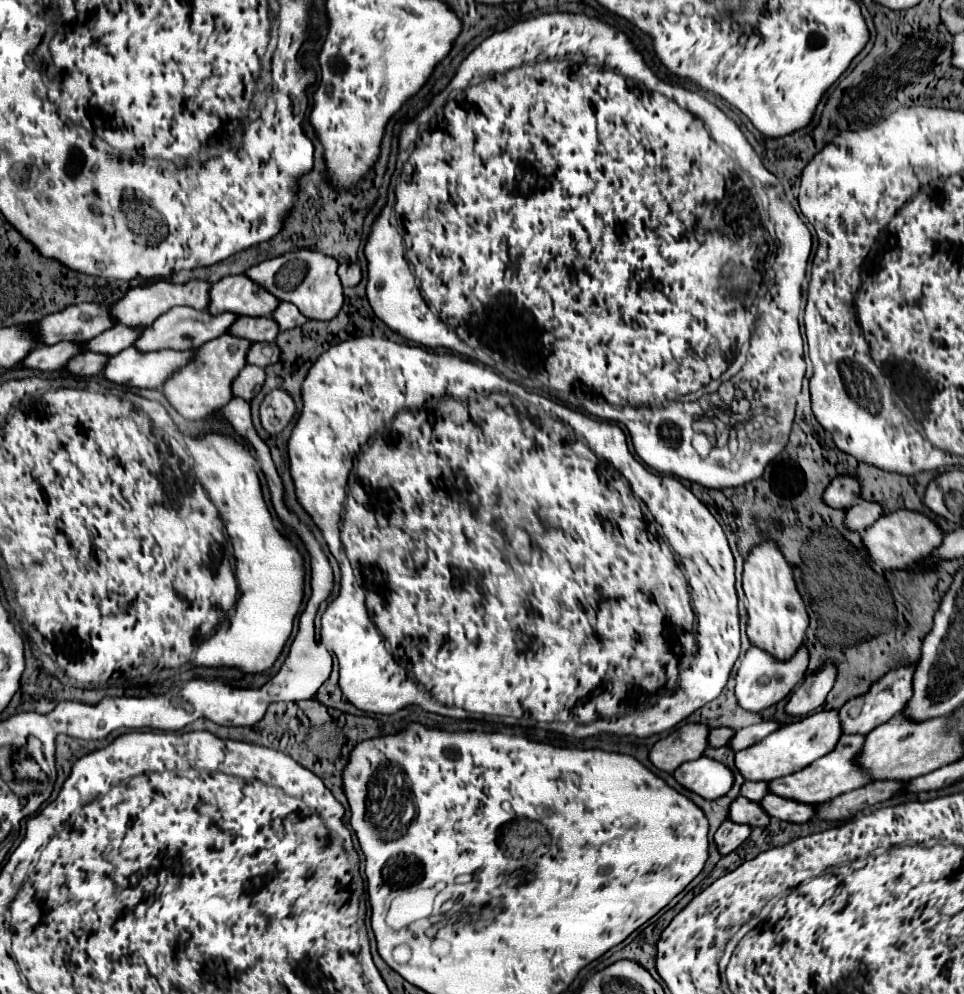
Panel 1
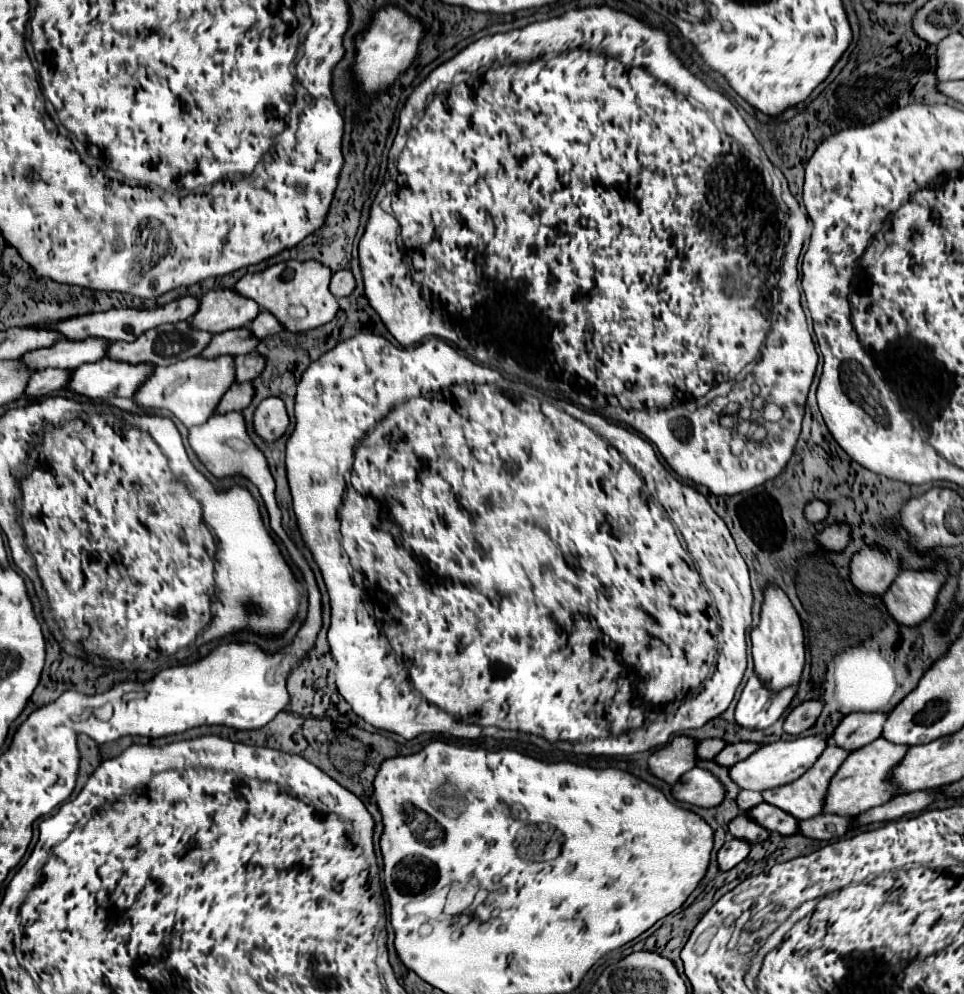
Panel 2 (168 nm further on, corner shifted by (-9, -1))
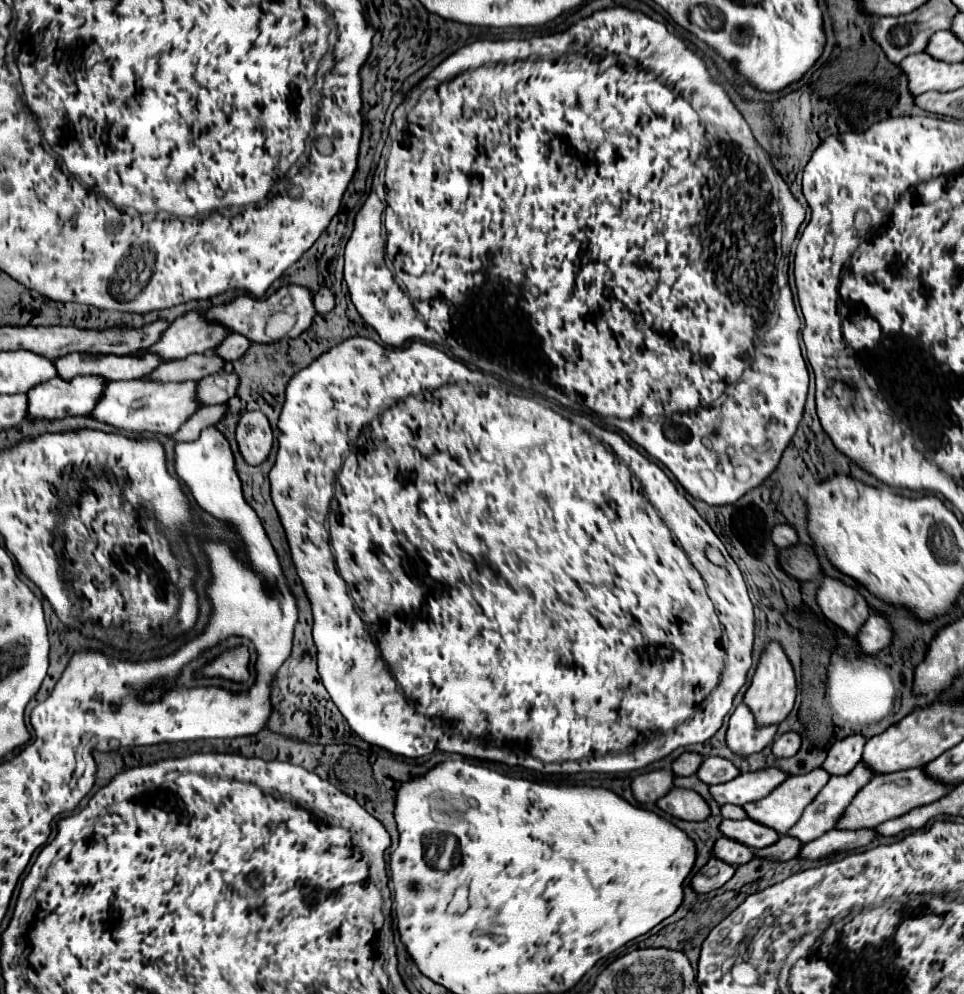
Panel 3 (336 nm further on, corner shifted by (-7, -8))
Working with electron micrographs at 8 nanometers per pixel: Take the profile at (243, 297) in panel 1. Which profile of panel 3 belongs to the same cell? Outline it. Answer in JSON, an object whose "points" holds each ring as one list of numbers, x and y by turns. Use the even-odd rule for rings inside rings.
{"points":[[187,312,177,318,151,348,139,350,133,356,145,356,149,352,157,354,163,362,181,360,189,354,205,354,217,348,227,334,229,330,221,324,209,324,203,312]]}

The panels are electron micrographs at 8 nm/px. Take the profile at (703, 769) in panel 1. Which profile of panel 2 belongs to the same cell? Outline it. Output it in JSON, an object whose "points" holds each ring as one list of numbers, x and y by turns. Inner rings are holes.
{"points":[[693,767,673,785,673,797,699,807,717,807,725,799,725,787,709,769]]}

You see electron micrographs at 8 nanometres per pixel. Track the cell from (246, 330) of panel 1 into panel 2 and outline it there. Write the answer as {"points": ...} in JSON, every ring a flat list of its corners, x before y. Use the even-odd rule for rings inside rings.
{"points":[[229,329,225,333,213,335,207,349,201,353,203,357,219,357,219,355,247,355,255,351,259,345,257,337,249,333,249,329]]}

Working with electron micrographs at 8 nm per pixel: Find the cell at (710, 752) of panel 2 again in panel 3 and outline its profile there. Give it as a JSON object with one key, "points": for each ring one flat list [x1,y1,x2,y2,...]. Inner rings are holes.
{"points":[[683,752,673,764,671,764,671,770,675,776,691,776,697,772,697,768,701,766,703,758,699,754,693,754,693,752]]}

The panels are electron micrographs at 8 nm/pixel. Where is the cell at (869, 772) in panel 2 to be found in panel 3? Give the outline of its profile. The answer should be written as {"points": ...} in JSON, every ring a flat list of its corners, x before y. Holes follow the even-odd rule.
{"points":[[857,764,857,768,851,770,851,772,845,774,845,776,831,776,829,782,823,786,823,790,815,796,815,800,805,808,803,816,799,818,799,822,797,822,793,828,789,828,787,836,797,838,799,842,807,844,807,842,811,842,811,840,823,836,825,832,829,832,829,830,837,824,837,820,843,816,845,808,851,804,851,800,855,798,855,794,857,794,869,780,871,780,871,772,869,772,863,764]]}

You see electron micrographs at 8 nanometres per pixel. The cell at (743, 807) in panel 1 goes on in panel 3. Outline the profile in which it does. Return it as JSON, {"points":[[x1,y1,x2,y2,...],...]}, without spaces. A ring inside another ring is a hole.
{"points":[[719,838,713,846,713,858,719,858,731,866,739,866,739,864,747,864,753,856,753,850,735,842,735,840,729,840,729,838]]}

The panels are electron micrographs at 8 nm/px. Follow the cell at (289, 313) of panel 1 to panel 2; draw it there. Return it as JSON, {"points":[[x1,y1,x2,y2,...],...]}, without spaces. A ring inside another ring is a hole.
{"points":[[265,309,253,319,251,323,251,333,257,337,257,339,265,339,269,335,275,335,275,333,281,333,285,327,281,325,281,321,277,321,277,317,273,317,273,313,265,313]]}

